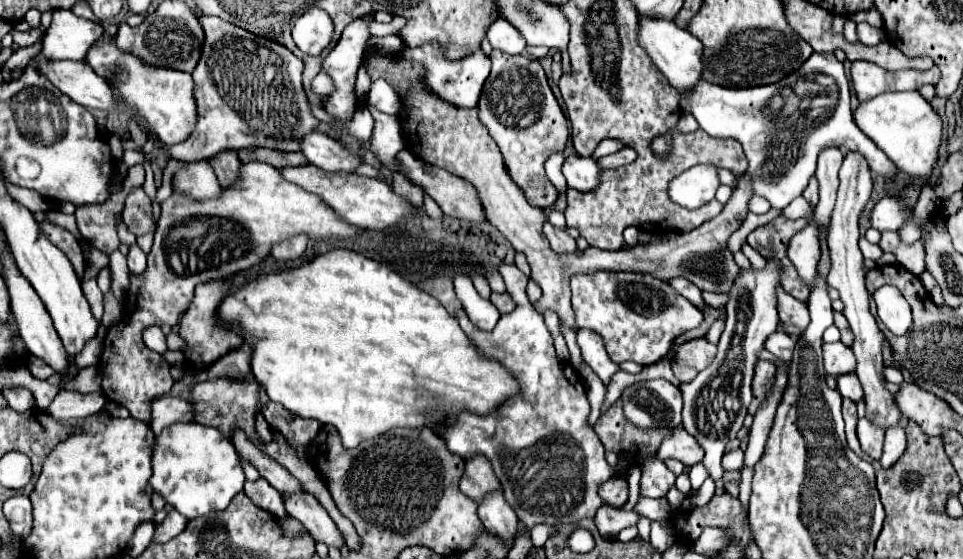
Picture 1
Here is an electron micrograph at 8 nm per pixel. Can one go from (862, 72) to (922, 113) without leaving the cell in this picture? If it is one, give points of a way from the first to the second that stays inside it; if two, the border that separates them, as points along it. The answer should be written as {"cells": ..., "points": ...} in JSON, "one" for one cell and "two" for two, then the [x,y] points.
{"cells":"two","points":[[860,102],[869,101],[874,97],[878,97],[878,95],[881,95],[882,93],[918,90]]}

